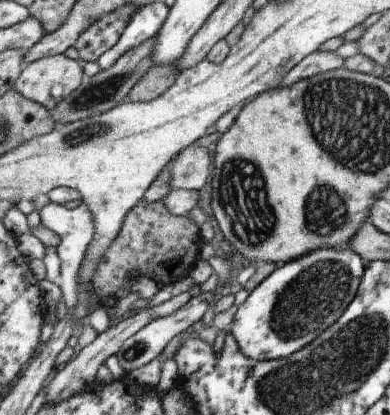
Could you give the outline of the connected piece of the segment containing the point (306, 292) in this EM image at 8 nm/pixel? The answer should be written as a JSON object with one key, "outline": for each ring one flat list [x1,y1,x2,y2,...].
{"outline":[[350,247,318,248,282,263,238,306,231,331,242,353,256,361,277,360,296,353,328,329,354,299,365,270,362,258]]}

